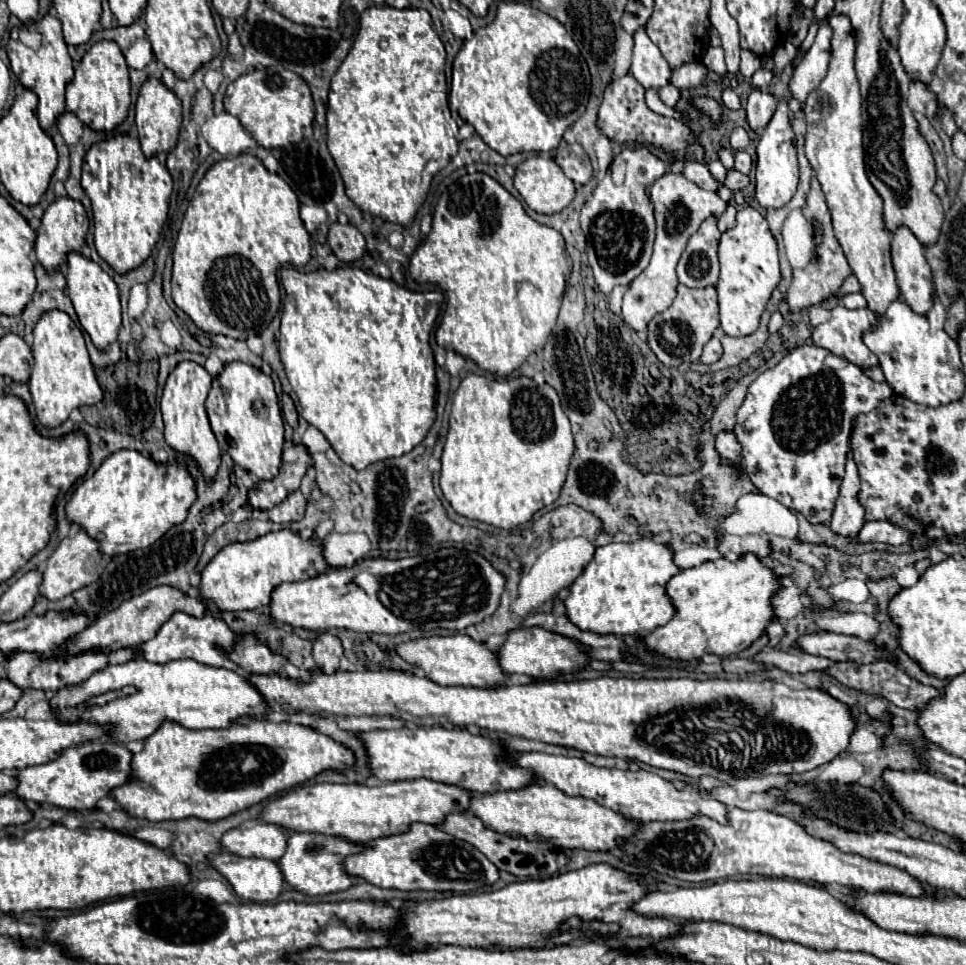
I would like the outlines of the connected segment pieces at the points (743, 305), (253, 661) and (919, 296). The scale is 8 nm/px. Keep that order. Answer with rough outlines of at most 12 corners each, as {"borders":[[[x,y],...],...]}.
{"borders":[[[743,205],[719,239],[721,329],[749,335],[775,289],[777,241]],[[253,635],[235,641],[233,659],[247,673],[279,673],[275,655]],[[909,229],[891,239],[901,299],[927,317],[935,283],[925,249]]]}

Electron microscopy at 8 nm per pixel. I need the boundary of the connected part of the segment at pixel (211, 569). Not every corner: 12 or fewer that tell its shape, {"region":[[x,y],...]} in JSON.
{"region":[[283,529],[201,571],[207,611],[257,611],[281,581],[325,573],[321,543]]}

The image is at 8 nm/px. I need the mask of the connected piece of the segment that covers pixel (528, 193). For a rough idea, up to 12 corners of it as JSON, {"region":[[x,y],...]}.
{"region":[[529,157],[515,187],[537,213],[559,213],[575,185],[553,159]]}

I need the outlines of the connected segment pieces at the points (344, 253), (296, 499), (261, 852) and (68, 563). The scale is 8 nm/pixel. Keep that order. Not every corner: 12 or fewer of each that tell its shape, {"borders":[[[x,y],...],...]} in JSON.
{"borders":[[[333,223],[327,243],[343,263],[365,253],[365,237],[353,225]],[[295,491],[267,513],[273,523],[303,519],[305,497]],[[273,825],[227,831],[221,847],[239,857],[277,861],[285,837]],[[75,531],[43,567],[39,593],[57,601],[101,575],[97,543]]]}

